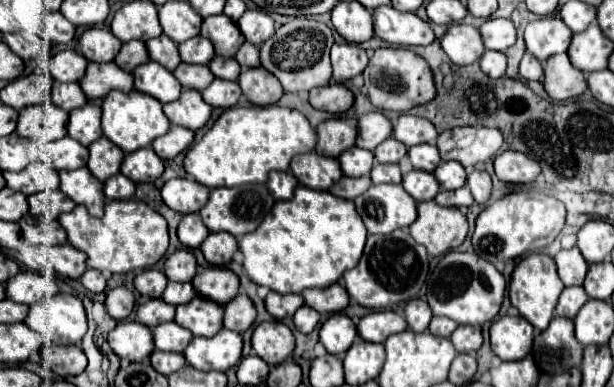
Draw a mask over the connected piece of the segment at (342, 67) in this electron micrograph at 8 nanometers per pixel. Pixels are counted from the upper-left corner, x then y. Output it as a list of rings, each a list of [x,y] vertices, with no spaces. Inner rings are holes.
[[[333,44],[331,64],[335,82],[345,82],[365,70],[367,54],[359,44]]]

